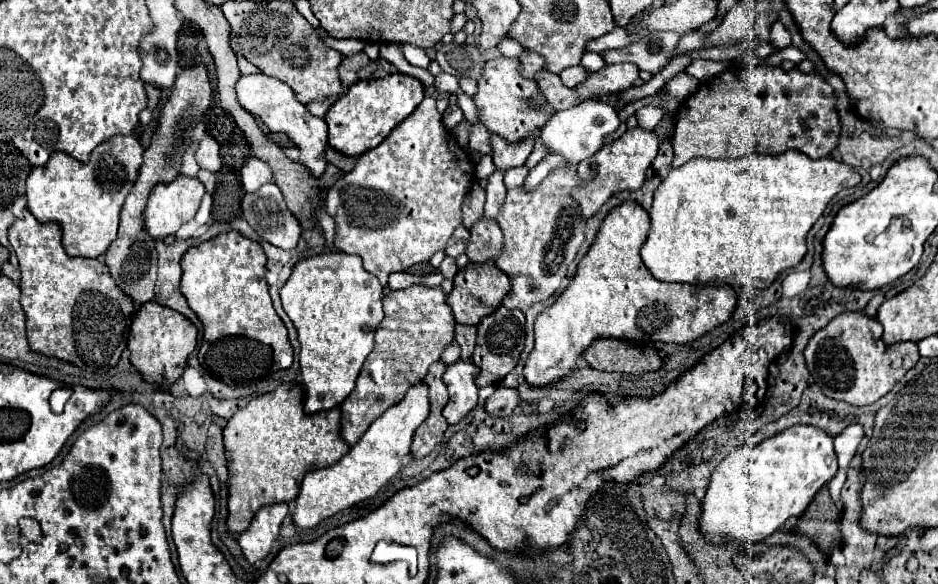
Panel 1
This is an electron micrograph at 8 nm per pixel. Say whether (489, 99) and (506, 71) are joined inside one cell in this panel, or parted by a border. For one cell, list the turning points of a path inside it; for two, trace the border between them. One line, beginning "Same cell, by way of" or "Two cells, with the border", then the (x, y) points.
Same cell, by way of (499, 84)

